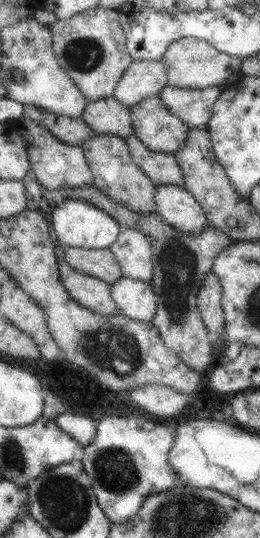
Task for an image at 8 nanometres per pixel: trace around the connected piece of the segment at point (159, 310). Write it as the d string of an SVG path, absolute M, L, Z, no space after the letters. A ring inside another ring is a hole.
M66 187L59 191L69 199L85 200L106 211L122 227L139 230L152 243L153 273L149 284L152 286L157 303L156 312L150 321L159 331L163 343L178 355L191 369L206 374L211 365L213 337L200 316L196 299L205 275L211 272L216 255L225 246L237 243L221 230L209 230L205 234L183 233L165 223L158 214L141 214L125 208L120 202L107 197L97 187Z

